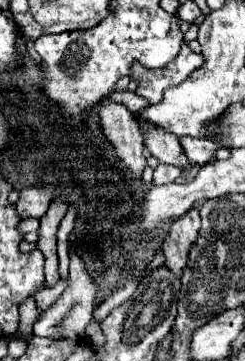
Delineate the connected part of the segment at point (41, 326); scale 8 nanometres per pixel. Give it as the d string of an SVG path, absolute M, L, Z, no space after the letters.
M70 253L70 277L68 277L68 289L62 293L62 297L34 323L34 335L38 337L50 337L50 339L74 339L82 341L86 337L86 325L92 319L94 309L94 297L96 297L96 285L92 277L86 271L84 261L78 253Z

